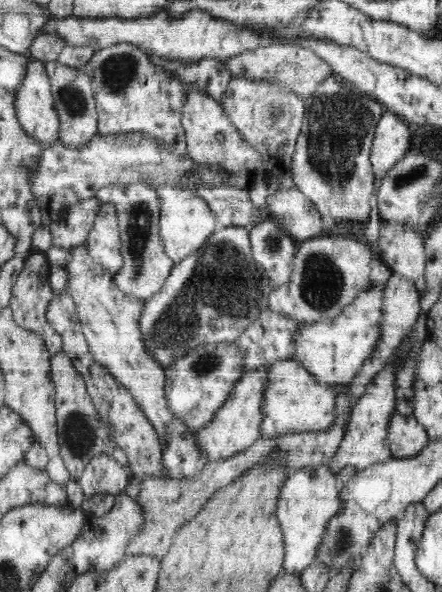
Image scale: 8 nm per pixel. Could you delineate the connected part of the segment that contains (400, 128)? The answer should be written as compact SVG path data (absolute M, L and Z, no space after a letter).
M389 110L381 114L369 152L369 163L376 176L374 192L381 186L383 176L411 151L409 138L413 127Z

